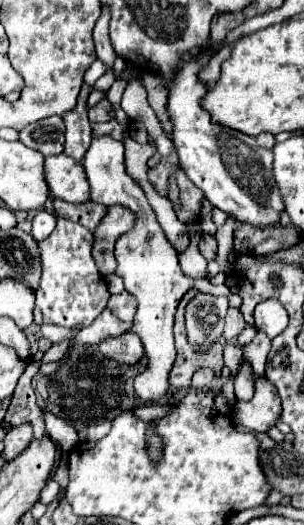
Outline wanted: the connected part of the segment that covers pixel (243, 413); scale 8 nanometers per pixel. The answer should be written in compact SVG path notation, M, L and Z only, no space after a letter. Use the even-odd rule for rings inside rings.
M257 378L255 396L247 402L237 402L233 408L235 424L241 424L253 432L267 432L277 424L281 416L281 398L267 378Z

